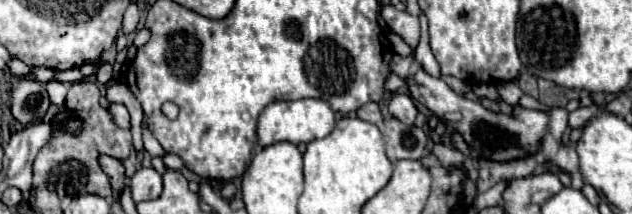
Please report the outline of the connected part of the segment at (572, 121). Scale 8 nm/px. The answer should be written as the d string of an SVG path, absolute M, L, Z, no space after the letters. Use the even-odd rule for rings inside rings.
M591 106L591 108L579 108L579 110L571 112L571 114L569 114L569 128L579 128L579 126L583 126L595 110L599 110L599 108L597 108L597 106Z

